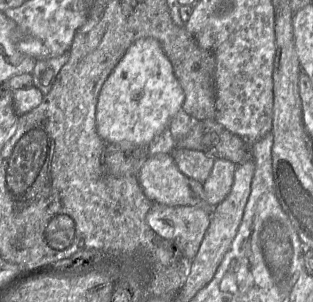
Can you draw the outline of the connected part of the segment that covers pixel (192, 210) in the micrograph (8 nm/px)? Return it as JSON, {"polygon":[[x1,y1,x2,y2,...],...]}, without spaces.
{"polygon":[[153,203,146,216,149,227,173,243,187,262,197,255,211,222,211,213,197,206,171,207]]}

